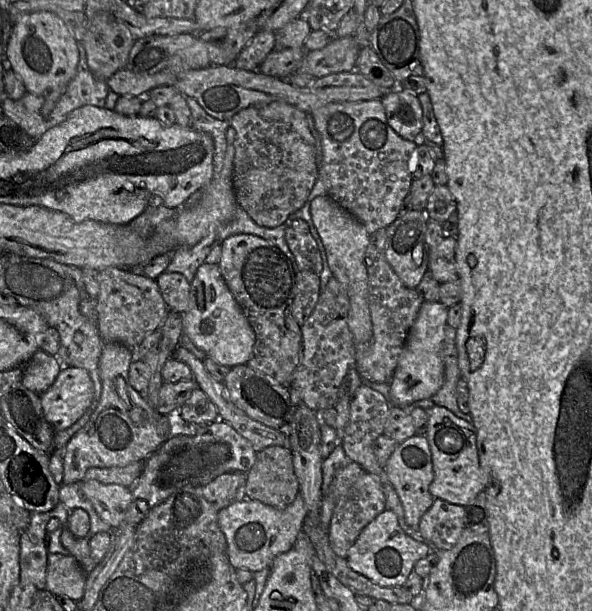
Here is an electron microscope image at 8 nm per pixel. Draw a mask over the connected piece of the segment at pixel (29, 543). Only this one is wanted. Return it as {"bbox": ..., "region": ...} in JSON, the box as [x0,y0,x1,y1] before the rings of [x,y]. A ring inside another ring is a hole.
{"bbox":[20,482,112,591],"region":[[[83,482],[61,484],[59,489],[58,504],[48,512],[30,512],[31,519],[29,526],[20,533],[20,582],[32,583],[39,591],[46,588],[47,559],[49,554],[70,555],[60,541],[61,532],[68,527],[70,511],[76,508],[84,509],[90,517],[90,530],[85,538],[90,539],[99,532],[112,532],[110,524],[103,521],[95,511],[91,502],[84,496],[81,490]]]}

